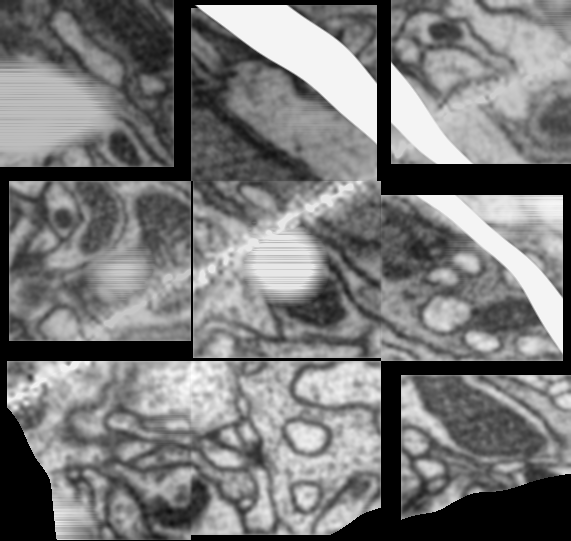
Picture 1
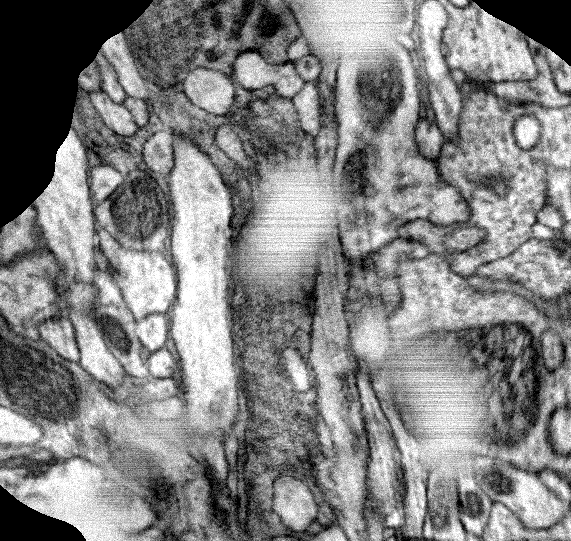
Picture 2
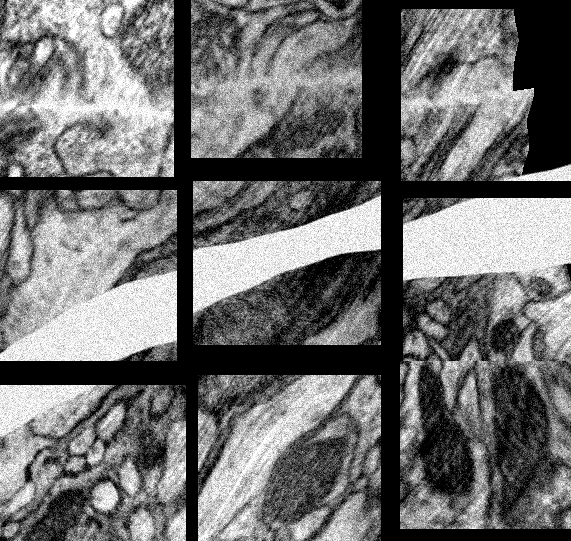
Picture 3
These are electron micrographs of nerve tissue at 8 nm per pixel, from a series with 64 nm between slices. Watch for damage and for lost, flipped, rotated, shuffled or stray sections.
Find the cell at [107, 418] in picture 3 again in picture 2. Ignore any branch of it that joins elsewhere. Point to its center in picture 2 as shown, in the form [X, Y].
[306, 99]

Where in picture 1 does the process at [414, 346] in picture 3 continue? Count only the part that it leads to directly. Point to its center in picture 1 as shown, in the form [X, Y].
[408, 50]

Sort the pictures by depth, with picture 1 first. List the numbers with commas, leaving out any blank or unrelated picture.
1, 2, 3

